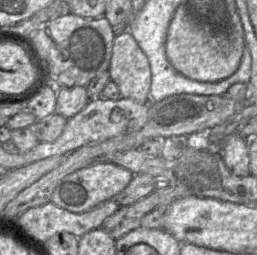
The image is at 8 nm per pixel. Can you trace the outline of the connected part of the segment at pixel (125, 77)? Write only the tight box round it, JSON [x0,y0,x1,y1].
[108,30,150,103]

